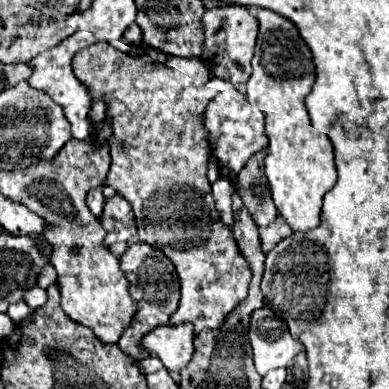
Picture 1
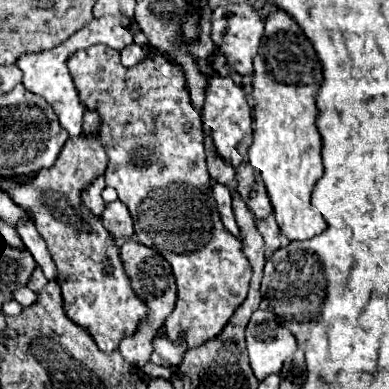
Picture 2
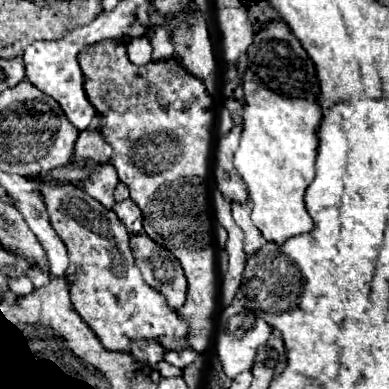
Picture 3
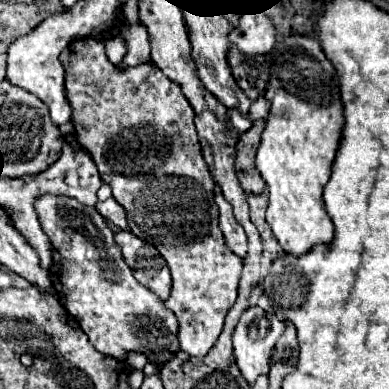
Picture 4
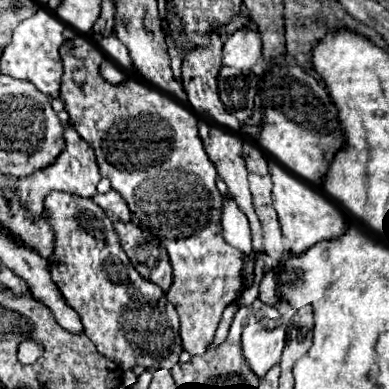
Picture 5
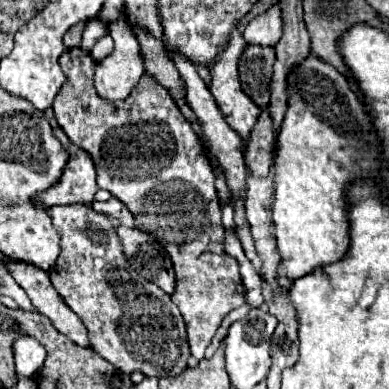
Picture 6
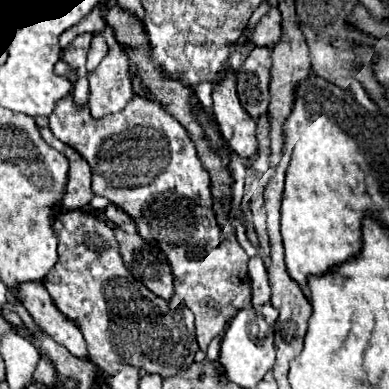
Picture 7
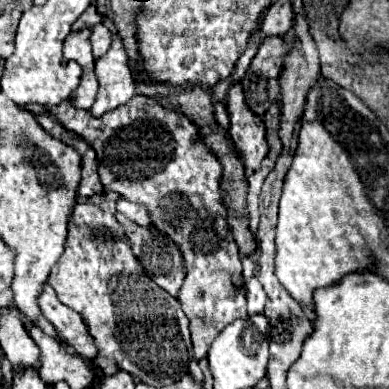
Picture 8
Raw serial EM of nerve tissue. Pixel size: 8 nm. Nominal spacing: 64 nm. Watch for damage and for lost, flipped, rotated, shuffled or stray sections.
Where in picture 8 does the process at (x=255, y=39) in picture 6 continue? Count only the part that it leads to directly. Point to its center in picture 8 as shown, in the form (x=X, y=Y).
(x=278, y=21)

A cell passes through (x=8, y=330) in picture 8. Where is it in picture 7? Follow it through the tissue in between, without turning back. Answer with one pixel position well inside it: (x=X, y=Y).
(x=22, y=359)

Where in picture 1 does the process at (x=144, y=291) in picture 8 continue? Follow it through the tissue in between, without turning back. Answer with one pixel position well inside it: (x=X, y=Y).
(x=93, y=290)

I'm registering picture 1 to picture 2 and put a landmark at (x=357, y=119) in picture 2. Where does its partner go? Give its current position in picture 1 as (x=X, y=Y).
(x=355, y=120)

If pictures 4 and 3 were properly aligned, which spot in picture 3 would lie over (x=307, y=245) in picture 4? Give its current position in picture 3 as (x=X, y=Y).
(x=292, y=244)

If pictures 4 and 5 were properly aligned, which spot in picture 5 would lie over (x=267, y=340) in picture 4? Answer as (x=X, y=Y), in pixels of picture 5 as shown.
(x=281, y=326)

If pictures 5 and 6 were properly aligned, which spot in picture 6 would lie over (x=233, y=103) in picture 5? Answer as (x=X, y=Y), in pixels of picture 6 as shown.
(x=250, y=85)

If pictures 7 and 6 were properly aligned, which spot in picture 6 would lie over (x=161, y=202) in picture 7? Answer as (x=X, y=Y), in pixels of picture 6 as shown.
(x=166, y=195)

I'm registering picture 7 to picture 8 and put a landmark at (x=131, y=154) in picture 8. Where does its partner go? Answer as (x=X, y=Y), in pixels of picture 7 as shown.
(x=126, y=161)

